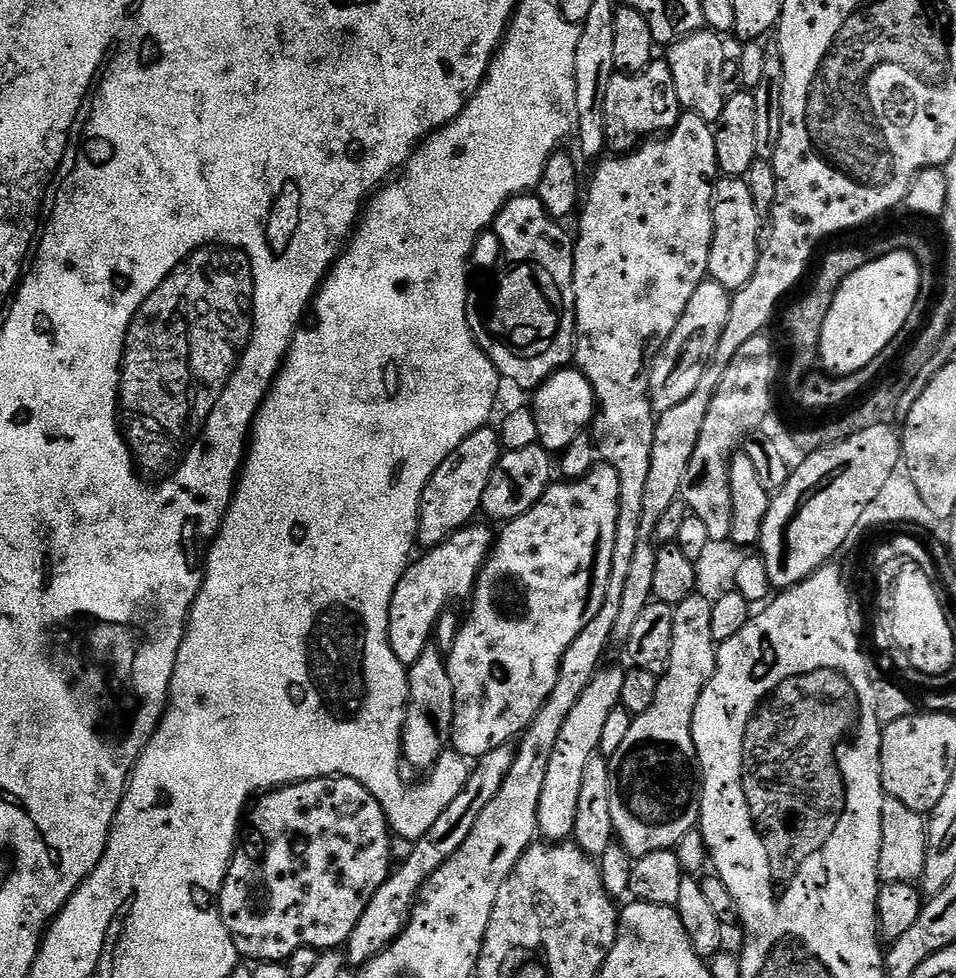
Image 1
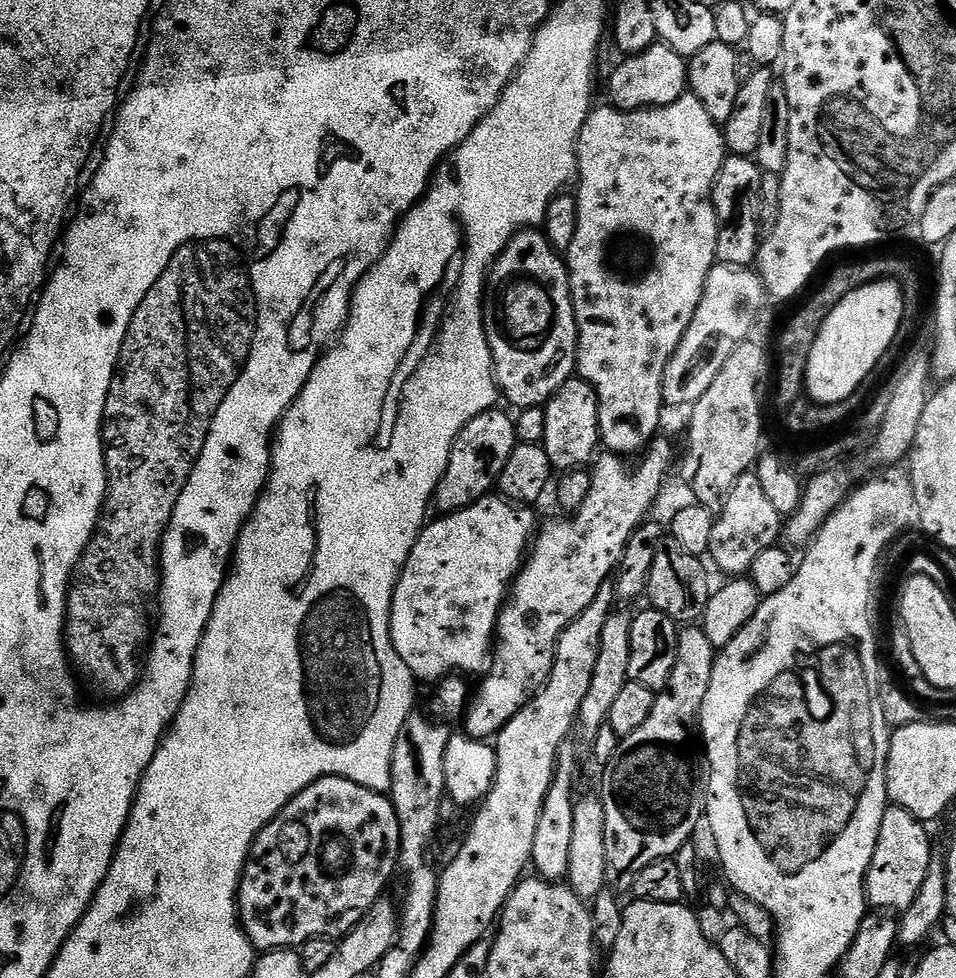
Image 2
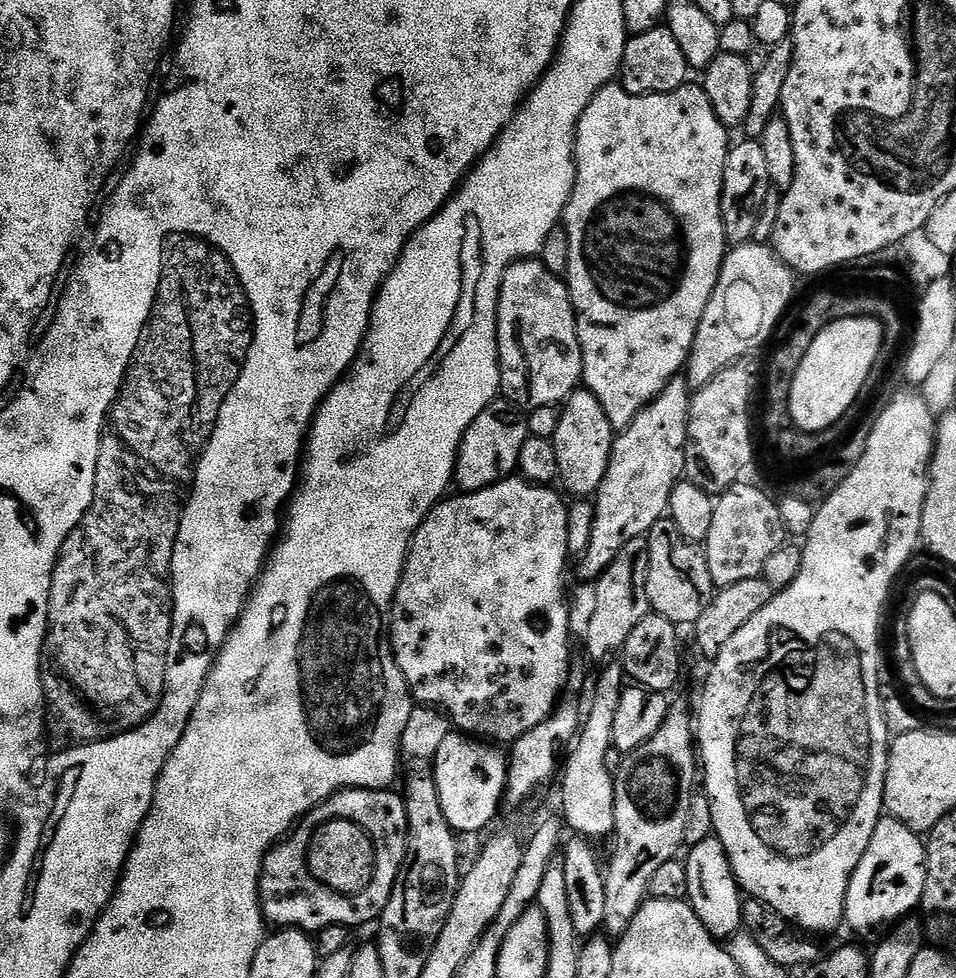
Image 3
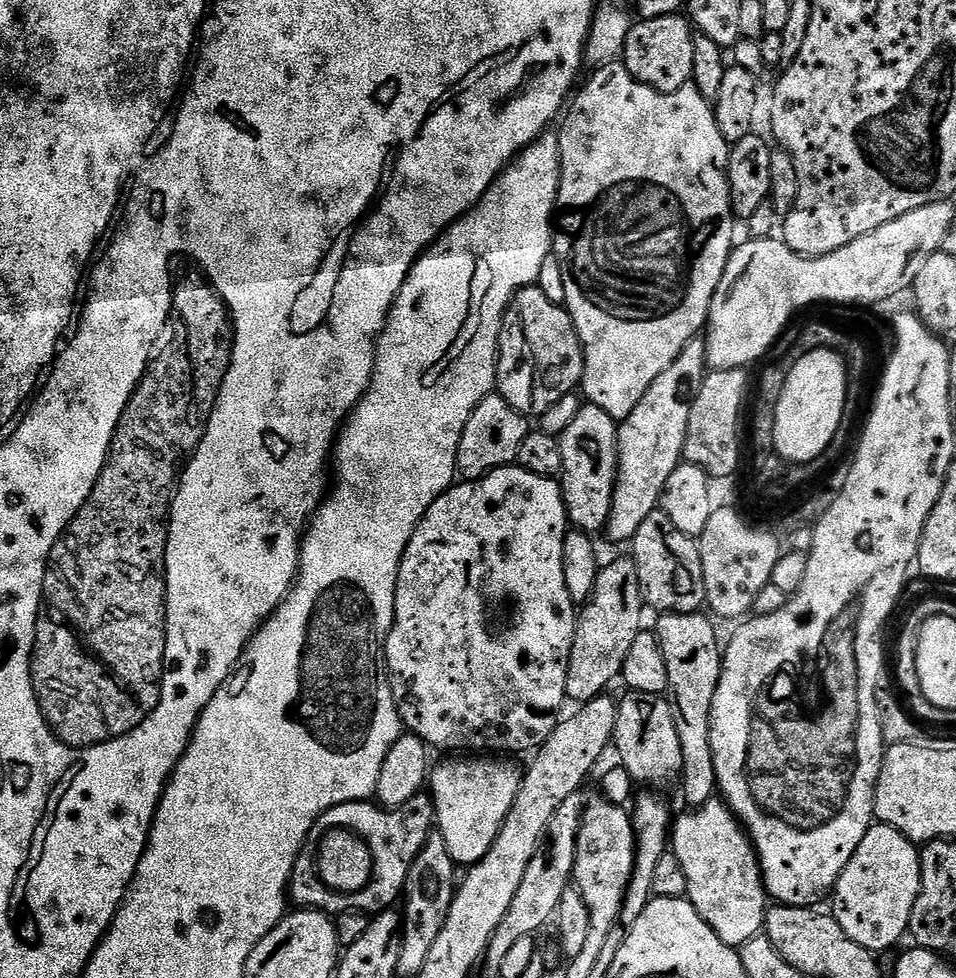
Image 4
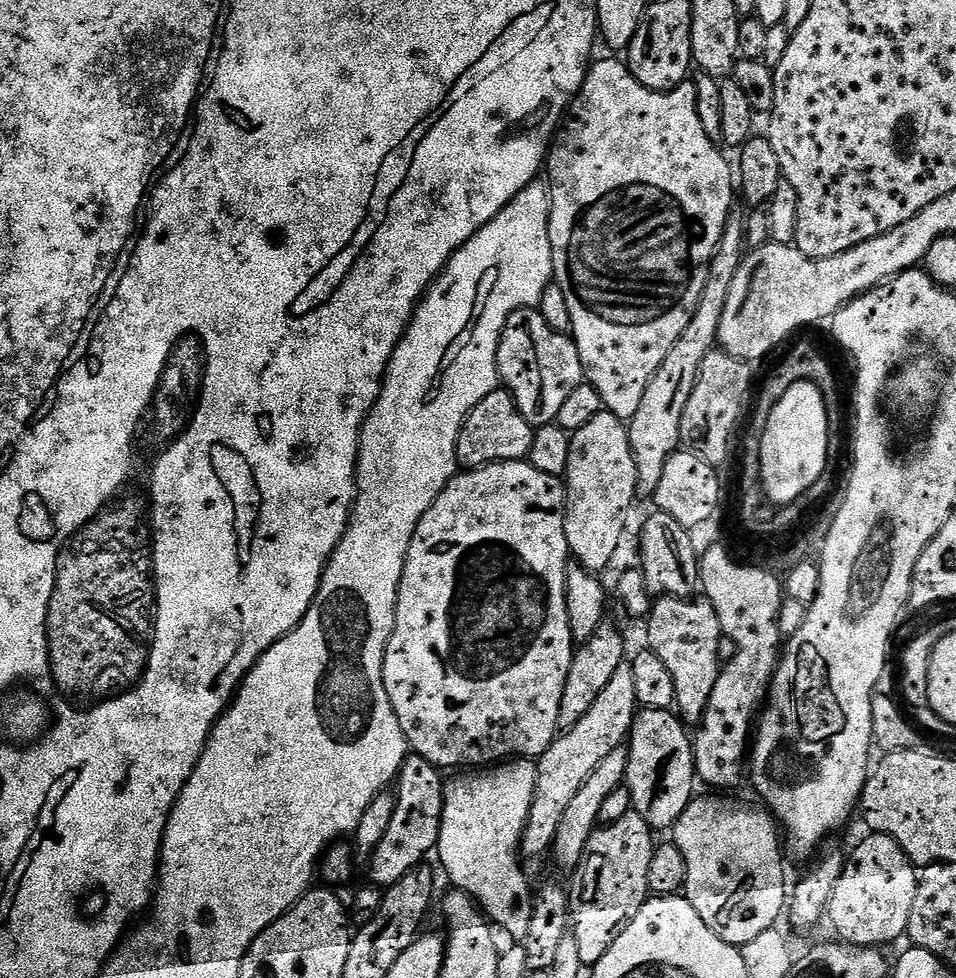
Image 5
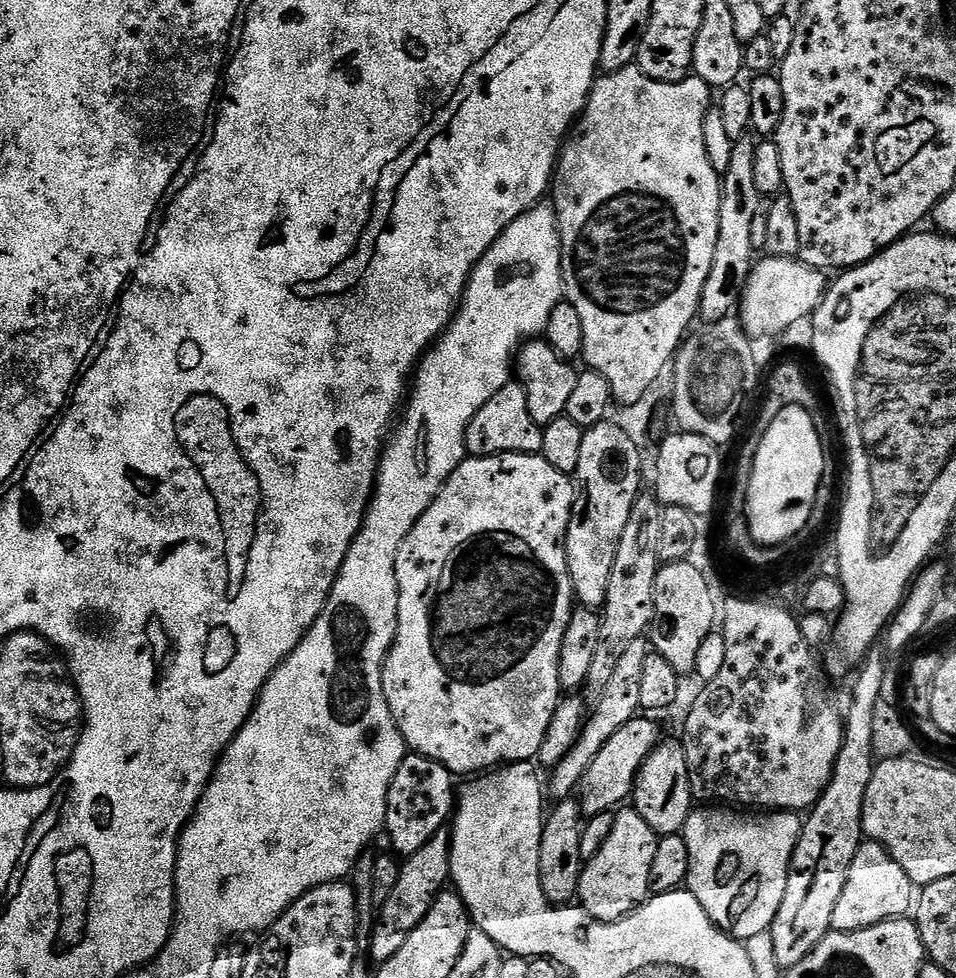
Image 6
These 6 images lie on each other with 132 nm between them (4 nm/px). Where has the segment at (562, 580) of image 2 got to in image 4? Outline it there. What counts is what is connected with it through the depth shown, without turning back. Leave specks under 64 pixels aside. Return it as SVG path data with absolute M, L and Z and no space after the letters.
M697 338L682 346L682 354L670 362L670 367L658 374L642 397L642 402L634 406L630 418L619 421L616 430L618 446L618 467L616 468L616 489L612 495L610 518L606 529L614 543L630 542L638 534L638 526L650 518L650 514L660 507L662 490L670 479L670 474L682 463L686 426L690 422L690 406L702 386L709 371L704 340Z

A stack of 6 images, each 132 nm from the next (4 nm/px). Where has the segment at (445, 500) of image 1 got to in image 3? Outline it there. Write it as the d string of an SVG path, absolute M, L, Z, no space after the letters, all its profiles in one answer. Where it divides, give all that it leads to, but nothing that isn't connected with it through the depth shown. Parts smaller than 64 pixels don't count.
M496 402L482 410L482 414L470 422L470 430L466 430L460 443L456 455L455 487L461 493L477 492L494 486L500 480L509 479L518 469L518 458L528 438L527 419L515 407Z

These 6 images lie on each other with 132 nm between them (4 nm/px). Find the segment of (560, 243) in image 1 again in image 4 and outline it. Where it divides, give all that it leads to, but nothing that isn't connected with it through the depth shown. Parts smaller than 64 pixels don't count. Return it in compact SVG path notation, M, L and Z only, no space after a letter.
M535 286L521 288L504 312L504 325L500 327L500 346L496 357L495 391L514 410L526 418L539 418L543 412L550 410L558 398L573 395L581 387L584 378L584 347L576 333L572 315L563 304L550 302L546 294Z

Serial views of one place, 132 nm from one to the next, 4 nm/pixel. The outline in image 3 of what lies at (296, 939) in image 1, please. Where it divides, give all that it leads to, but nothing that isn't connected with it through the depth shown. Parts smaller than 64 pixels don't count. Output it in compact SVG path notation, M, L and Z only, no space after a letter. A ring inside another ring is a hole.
M346 788L343 792L335 792L328 800L307 812L296 827L283 840L272 845L264 856L264 865L260 871L260 911L264 919L273 929L299 928L309 934L321 932L326 926L342 925L343 928L355 930L359 924L379 921L390 902L390 894L396 885L400 867L404 864L406 842L408 841L408 823L406 822L406 806L404 797L399 791L382 788ZM336 823L336 828L344 836L349 836L348 845L336 844L332 852L336 857L332 864L342 871L348 872L348 896L344 892L335 892L328 884L323 884L316 877L316 872L308 868L312 856L308 851L312 848L312 839L323 824Z

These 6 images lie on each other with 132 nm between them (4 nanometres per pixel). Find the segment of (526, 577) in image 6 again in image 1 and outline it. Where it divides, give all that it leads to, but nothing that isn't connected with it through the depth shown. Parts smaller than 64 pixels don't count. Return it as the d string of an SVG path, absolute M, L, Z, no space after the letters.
M469 526L461 528L453 536L448 537L444 543L439 544L437 548L427 549L424 556L417 555L409 563L408 569L402 574L398 586L394 590L394 598L390 602L390 618L388 619L388 637L390 638L390 650L405 666L418 662L418 654L433 639L433 632L436 623L444 608L449 607L454 601L467 601L476 590L476 581L480 579L480 571L484 568L484 562L492 551L494 543L494 532L488 528L476 528Z

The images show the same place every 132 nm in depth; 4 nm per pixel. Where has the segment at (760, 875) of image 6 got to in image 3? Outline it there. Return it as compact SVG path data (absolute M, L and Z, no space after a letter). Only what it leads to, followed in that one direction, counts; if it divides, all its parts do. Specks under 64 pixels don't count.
M715 835L706 837L702 842L698 842L698 846L688 848L684 865L686 866L686 886L688 887L687 903L691 904L694 914L702 922L702 926L706 926L706 930L711 936L717 938L727 938L733 936L734 933L741 931L744 922L744 900L742 899L742 889L732 867L728 861L726 850L722 846L722 842L717 840Z

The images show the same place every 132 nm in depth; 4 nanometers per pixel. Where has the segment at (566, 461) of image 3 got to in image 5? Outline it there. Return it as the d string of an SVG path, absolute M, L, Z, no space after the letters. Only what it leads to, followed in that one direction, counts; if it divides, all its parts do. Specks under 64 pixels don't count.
M607 410L600 412L582 430L571 433L570 462L566 473L566 511L564 529L571 559L588 572L603 573L603 568L616 556L624 531L630 523L630 506L638 499L636 491L636 463L628 437L628 424Z

